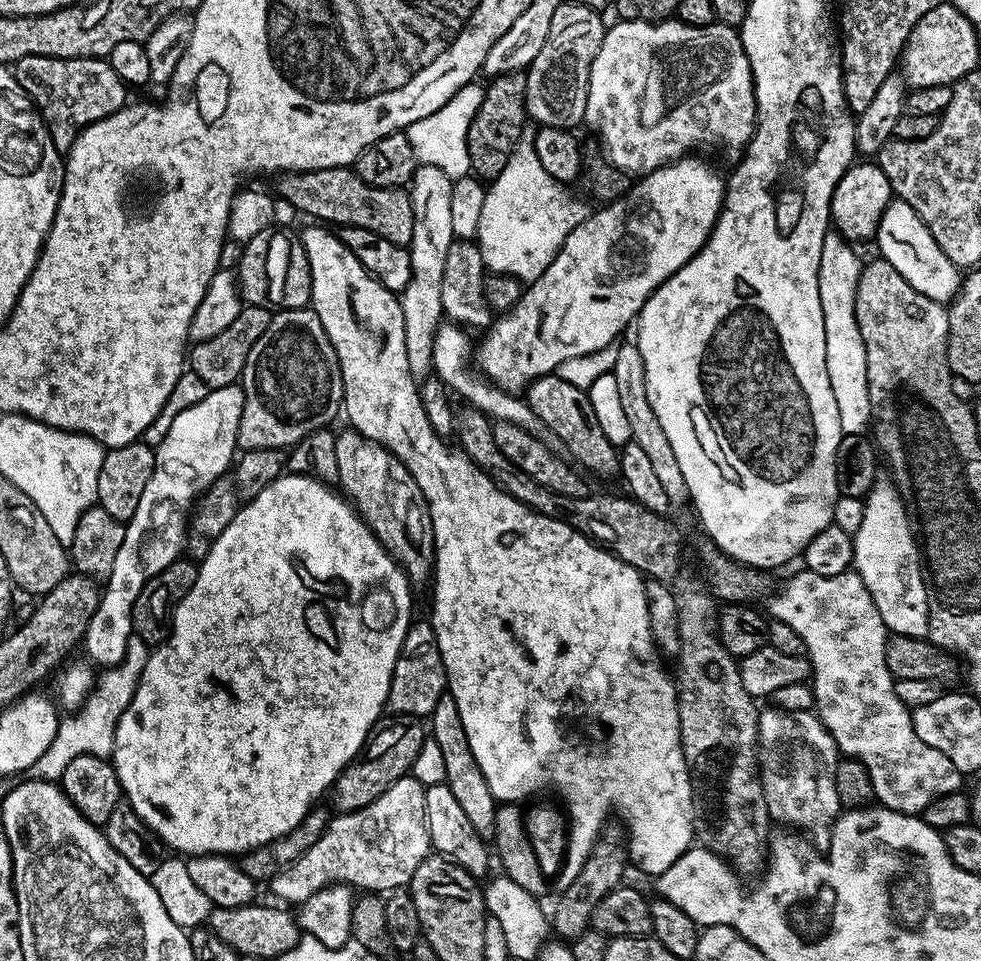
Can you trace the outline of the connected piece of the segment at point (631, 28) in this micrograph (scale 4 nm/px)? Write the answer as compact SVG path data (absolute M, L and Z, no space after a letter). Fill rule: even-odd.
M669 18L659 22L650 20L620 20L616 25L609 27L602 38L602 46L590 66L590 86L586 94L586 114L584 124L594 135L600 139L604 147L604 156L609 160L611 167L618 172L629 174L647 174L658 170L662 166L671 164L673 160L687 156L696 147L716 148L719 144L725 144L730 151L739 153L747 148L756 132L756 95L754 94L754 82L750 70L750 58L746 58L746 50L742 46L742 38L739 31L719 22L713 22L706 26L690 26L682 23L679 18Z

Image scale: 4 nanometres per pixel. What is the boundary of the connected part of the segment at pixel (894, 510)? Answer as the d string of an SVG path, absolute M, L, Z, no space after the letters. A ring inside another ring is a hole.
M877 479L875 484L863 497L864 517L862 526L858 526L852 537L852 563L854 571L862 578L866 590L874 598L874 606L878 606L878 614L882 614L882 622L888 625L889 633L897 636L927 637L928 634L928 585L926 572L922 567L922 553L918 543L917 533L914 531L913 521L910 519L909 509L904 507L904 499L891 479Z

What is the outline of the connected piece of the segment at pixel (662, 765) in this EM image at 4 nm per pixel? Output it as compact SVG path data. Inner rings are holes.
M316 226L320 228L308 228L302 232L302 239L304 241L304 249L306 250L306 258L310 262L310 278L312 279L312 299L310 306L318 314L318 318L322 318L322 326L326 330L326 334L330 338L330 342L336 351L336 357L340 363L340 373L342 374L342 382L344 383L344 403L342 405L343 415L348 415L347 422L353 429L360 432L361 435L368 440L372 440L374 444L379 444L386 450L392 452L397 456L401 463L405 464L406 470L410 472L411 478L418 486L418 490L424 496L424 502L428 505L428 519L432 530L432 547L434 549L434 580L436 576L436 585L432 588L432 617L430 623L434 634L438 638L438 650L442 654L442 662L444 669L448 675L447 691L458 702L458 714L462 717L462 726L466 730L466 742L470 742L470 750L474 754L474 762L478 762L478 770L482 770L482 775L486 778L486 786L490 786L490 794L494 794L497 802L520 802L523 801L523 796L532 796L535 792L540 792L543 788L553 788L562 801L563 807L568 813L570 827L568 829L568 852L564 856L564 864L560 867L560 875L558 877L558 884L561 889L570 886L570 882L574 882L574 878L578 878L578 870L582 870L582 866L586 862L586 858L590 854L590 850L594 846L597 836L600 834L601 828L604 827L606 821L609 819L608 811L614 808L619 814L619 819L622 821L626 835L628 837L628 854L631 863L637 864L642 871L648 876L660 876L663 872L672 872L676 867L678 858L683 852L687 852L694 840L694 833L692 830L692 780L688 776L688 767L686 766L686 758L682 754L682 746L680 745L680 702L678 699L678 684L670 673L664 669L662 653L656 647L656 641L652 639L652 632L650 631L650 618L648 617L648 607L646 606L646 594L644 593L645 577L634 566L630 566L624 560L621 560L615 552L609 550L607 547L601 546L597 541L587 537L584 533L574 530L570 526L566 526L566 522L558 522L554 518L546 518L546 514L538 514L530 506L526 506L522 502L518 502L518 498L510 498L510 494L506 494L499 486L489 478L479 466L473 462L470 457L465 454L463 450L454 449L448 445L449 441L443 436L439 436L434 430L434 426L430 426L430 418L426 418L426 410L420 401L420 390L418 381L410 374L408 369L408 359L406 358L406 330L402 322L402 306L400 305L397 293L386 290L373 276L368 275L368 272L362 266L362 262L358 262L358 258L354 258L354 254L350 254L350 250L340 240L339 235L335 231L329 230L324 226Z

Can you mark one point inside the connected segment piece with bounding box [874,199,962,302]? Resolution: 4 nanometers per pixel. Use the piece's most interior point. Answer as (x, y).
(904, 240)

